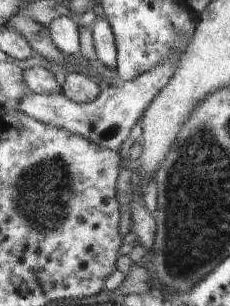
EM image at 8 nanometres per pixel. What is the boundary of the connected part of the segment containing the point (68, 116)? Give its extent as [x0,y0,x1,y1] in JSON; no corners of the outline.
[18,46,186,152]

